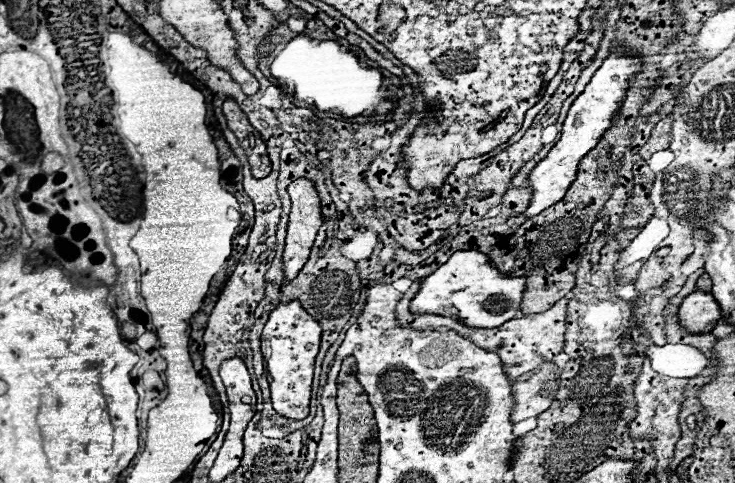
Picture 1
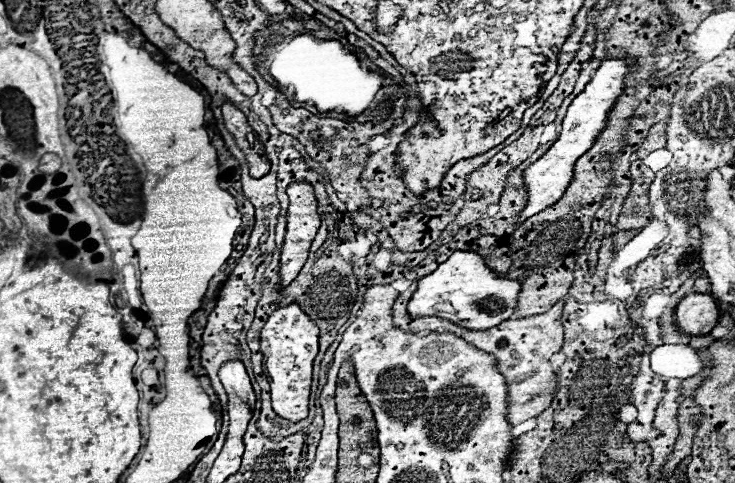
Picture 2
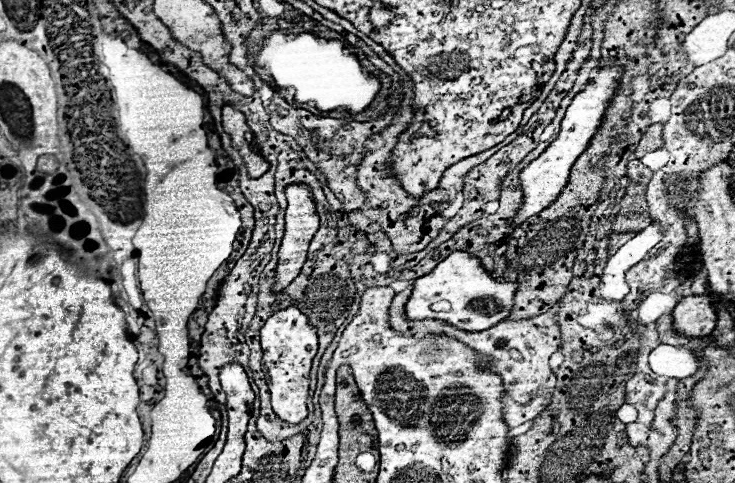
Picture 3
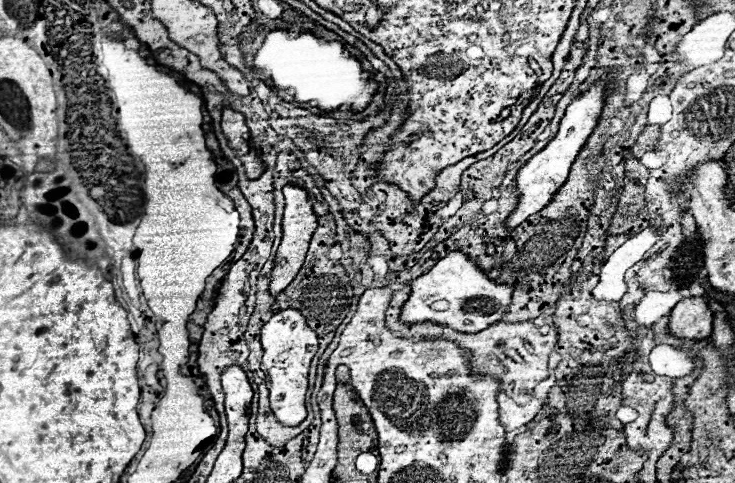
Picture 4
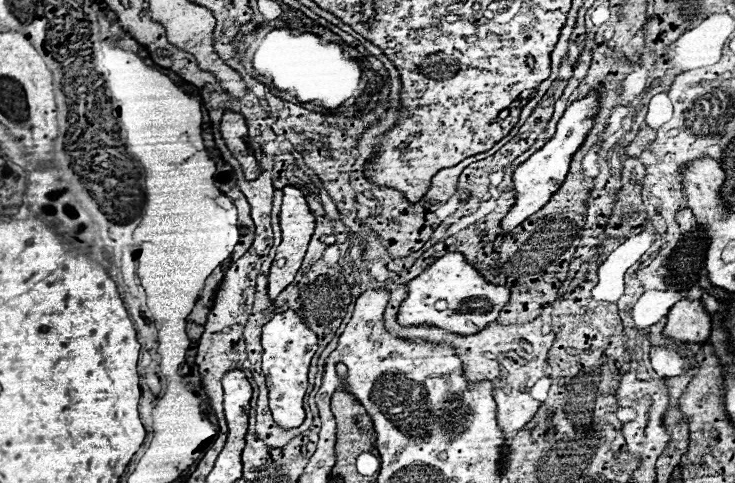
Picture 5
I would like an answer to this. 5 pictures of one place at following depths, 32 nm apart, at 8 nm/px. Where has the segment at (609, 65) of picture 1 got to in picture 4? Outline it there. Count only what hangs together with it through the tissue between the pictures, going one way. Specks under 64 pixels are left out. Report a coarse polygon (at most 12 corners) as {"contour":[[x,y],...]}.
{"contour":[[606,80],[566,108],[556,136],[518,172],[520,226],[562,188],[604,106]]}

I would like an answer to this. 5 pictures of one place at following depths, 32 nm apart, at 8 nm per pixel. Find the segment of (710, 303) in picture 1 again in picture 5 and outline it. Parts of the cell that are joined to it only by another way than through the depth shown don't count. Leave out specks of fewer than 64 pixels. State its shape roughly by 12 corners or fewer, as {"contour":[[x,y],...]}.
{"contour":[[680,300],[668,312],[664,338],[702,344],[710,314],[702,300]]}

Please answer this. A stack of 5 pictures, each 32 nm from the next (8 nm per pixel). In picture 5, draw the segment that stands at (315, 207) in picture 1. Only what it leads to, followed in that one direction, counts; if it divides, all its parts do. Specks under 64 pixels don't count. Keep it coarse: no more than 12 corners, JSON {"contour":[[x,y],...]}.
{"contour":[[284,186],[268,298],[292,284],[314,232],[304,194]]}

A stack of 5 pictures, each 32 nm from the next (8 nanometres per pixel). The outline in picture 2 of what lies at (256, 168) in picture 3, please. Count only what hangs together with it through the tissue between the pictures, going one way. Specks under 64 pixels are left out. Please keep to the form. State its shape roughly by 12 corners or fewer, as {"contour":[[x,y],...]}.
{"contour":[[256,144],[246,154],[252,178],[262,178],[270,170],[264,148]]}

